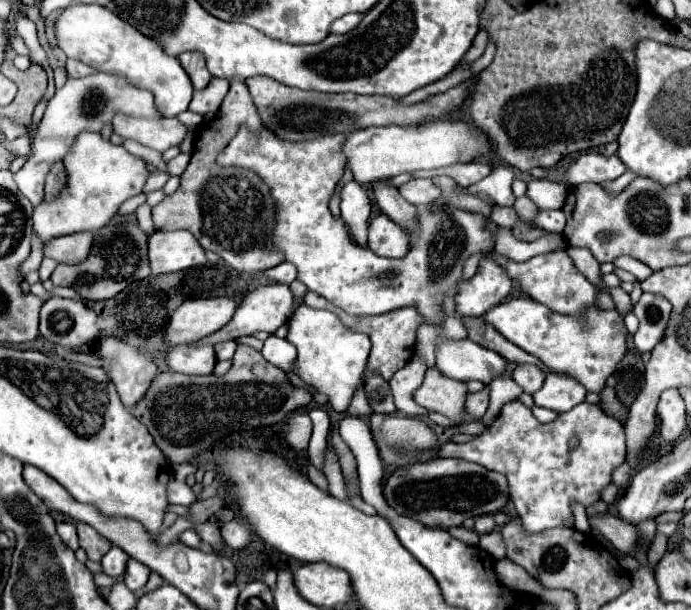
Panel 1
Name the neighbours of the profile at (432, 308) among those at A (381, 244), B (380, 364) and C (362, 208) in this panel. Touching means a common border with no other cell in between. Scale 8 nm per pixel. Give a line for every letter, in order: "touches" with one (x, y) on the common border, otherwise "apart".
A: touches (390, 257)
B: touches (368, 314)
C: touches (351, 234)

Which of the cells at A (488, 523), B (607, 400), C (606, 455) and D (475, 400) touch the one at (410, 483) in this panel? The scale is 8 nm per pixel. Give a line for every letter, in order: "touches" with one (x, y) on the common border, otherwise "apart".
A: touches (484, 514)
B: apart
C: touches (484, 468)
D: apart

